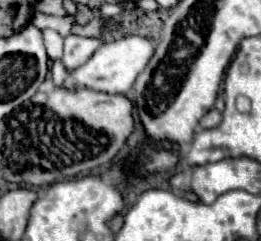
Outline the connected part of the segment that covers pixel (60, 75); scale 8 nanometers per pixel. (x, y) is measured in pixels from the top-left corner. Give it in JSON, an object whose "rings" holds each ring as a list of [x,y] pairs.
{"rings":[[[56,60],[54,66],[52,66],[52,80],[54,80],[54,84],[56,86],[62,86],[66,78],[68,78],[68,70],[62,66],[60,60]]]}

